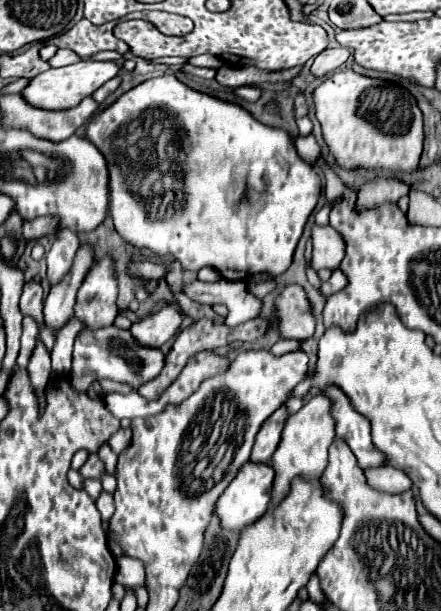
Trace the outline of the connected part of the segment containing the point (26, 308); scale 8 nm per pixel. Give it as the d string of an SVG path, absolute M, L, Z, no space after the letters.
M26 282L20 296L20 310L26 316L32 316L38 322L38 332L42 332L42 306L44 306L44 294L40 282Z

